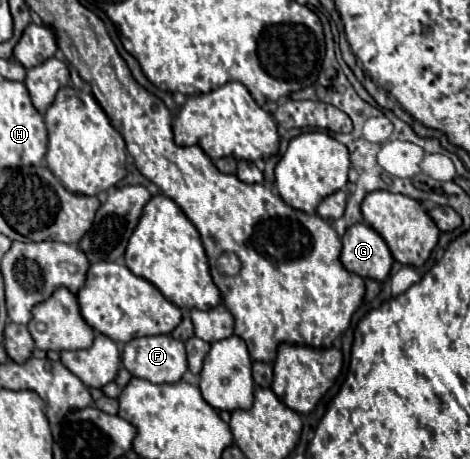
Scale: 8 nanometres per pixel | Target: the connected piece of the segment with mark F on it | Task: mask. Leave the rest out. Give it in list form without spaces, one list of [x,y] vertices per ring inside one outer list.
[[[145,336],[133,338],[125,344],[121,354],[123,366],[131,372],[131,376],[147,378],[149,382],[179,382],[181,376],[187,372],[187,354],[183,342],[171,336]]]

